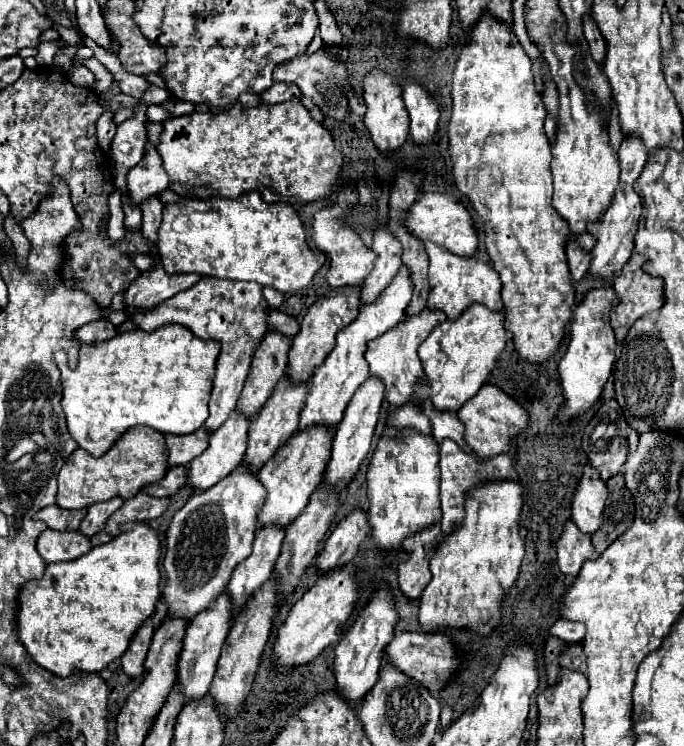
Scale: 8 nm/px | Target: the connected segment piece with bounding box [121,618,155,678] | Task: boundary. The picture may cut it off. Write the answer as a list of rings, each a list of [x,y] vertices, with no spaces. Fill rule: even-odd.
[[[151,618],[141,626],[141,632],[135,634],[129,650],[121,656],[121,668],[129,678],[141,678],[145,672],[145,656],[149,652],[151,646],[151,638],[153,638],[153,622]]]

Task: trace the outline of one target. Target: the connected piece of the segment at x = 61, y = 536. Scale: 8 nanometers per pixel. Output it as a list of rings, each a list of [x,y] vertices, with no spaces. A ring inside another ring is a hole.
[[[45,530],[37,540],[37,552],[45,562],[63,562],[77,560],[79,556],[91,550],[89,538],[81,536],[81,532],[57,532]]]

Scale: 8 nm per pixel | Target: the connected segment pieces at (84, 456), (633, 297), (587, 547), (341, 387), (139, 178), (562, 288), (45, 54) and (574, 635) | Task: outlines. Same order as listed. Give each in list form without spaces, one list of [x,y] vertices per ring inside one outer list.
[[[149,426],[131,428],[105,456],[93,458],[89,452],[77,448],[69,458],[67,466],[63,466],[57,482],[57,506],[65,510],[79,510],[89,508],[97,502],[107,502],[115,496],[129,500],[133,498],[143,486],[159,482],[167,472],[167,446],[165,436]]]
[[[633,254],[629,262],[623,266],[621,276],[615,276],[613,288],[619,296],[619,304],[611,314],[611,326],[627,326],[631,328],[635,320],[641,316],[659,310],[665,302],[663,280],[657,276],[649,276],[643,270],[645,258]]]
[[[567,522],[563,528],[563,534],[557,544],[557,554],[559,554],[559,568],[565,574],[577,576],[585,560],[595,560],[601,554],[595,552],[591,544],[591,536],[581,534],[573,522]]]
[[[401,266],[397,276],[393,278],[393,282],[385,288],[385,292],[379,294],[377,302],[373,302],[369,306],[361,306],[357,320],[351,322],[349,326],[345,326],[337,334],[335,348],[329,352],[325,362],[315,368],[315,372],[309,380],[309,396],[307,396],[307,404],[301,412],[301,424],[299,424],[301,430],[305,430],[311,424],[325,424],[325,426],[335,428],[341,422],[349,398],[369,378],[369,366],[363,356],[367,350],[367,342],[385,334],[387,330],[391,330],[393,326],[397,326],[403,320],[405,308],[411,302],[411,294],[413,294],[413,282],[409,278],[409,268]]]
[[[149,138],[145,144],[143,160],[129,170],[127,186],[129,186],[131,202],[135,204],[141,204],[145,198],[159,196],[159,192],[169,186],[169,176],[163,170],[163,160],[157,148],[149,142]]]
[[[485,14],[473,28],[473,34],[469,34],[469,42],[455,66],[451,96],[453,116],[449,122],[449,154],[453,160],[455,184],[471,200],[473,210],[485,226],[487,254],[503,280],[501,296],[507,314],[505,328],[513,334],[515,350],[521,360],[543,364],[559,350],[565,326],[573,316],[571,306],[575,302],[575,290],[565,262],[565,236],[569,236],[569,224],[551,206],[551,146],[543,132],[547,110],[533,84],[531,60],[515,34],[509,34],[509,30],[495,18],[489,18],[489,14]]]
[[[47,41],[39,44],[38,53],[34,58],[40,67],[48,67],[52,65],[55,54],[59,50],[57,41]]]
[[[559,620],[557,624],[551,626],[551,634],[565,640],[565,642],[581,642],[585,638],[585,624],[583,622],[569,622],[569,620]]]

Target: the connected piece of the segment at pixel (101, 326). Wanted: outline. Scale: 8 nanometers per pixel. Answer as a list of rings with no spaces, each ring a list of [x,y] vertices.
[[[95,320],[91,324],[85,324],[75,332],[75,338],[81,344],[95,344],[95,342],[105,342],[111,340],[117,334],[115,326],[109,320]]]

